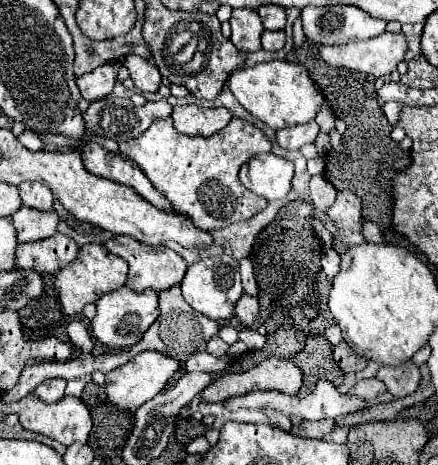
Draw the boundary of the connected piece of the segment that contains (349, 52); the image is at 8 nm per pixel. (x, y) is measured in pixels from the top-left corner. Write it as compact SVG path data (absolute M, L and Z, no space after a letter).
M382 33L368 41L352 41L348 45L322 45L320 57L336 67L368 73L374 77L390 75L408 51L406 37L402 33Z

